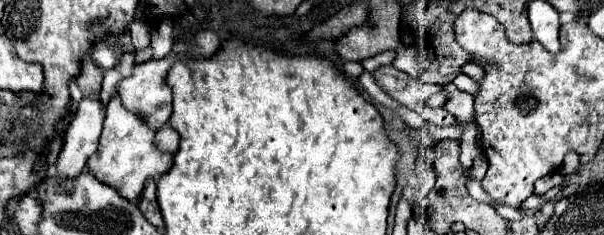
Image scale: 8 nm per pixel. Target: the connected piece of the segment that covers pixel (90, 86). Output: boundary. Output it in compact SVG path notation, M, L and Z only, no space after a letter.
M83 60L83 70L77 78L77 86L83 92L83 98L93 98L99 96L101 92L101 82L103 82L103 70L97 62L91 60L91 64L85 64Z

